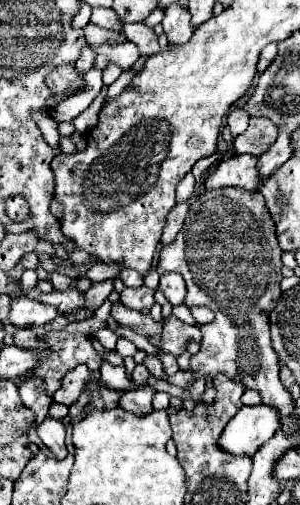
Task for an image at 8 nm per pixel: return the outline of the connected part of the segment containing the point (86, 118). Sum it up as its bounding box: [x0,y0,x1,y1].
[73,87,107,133]

